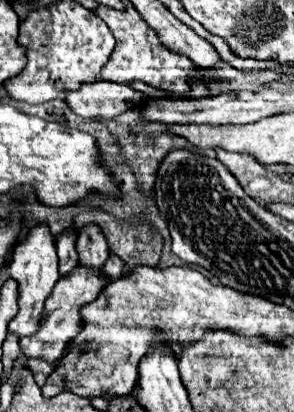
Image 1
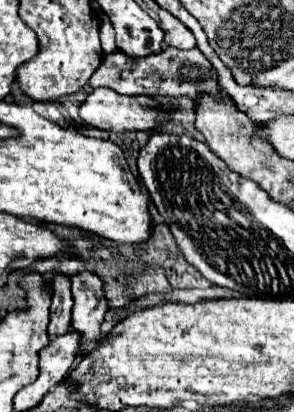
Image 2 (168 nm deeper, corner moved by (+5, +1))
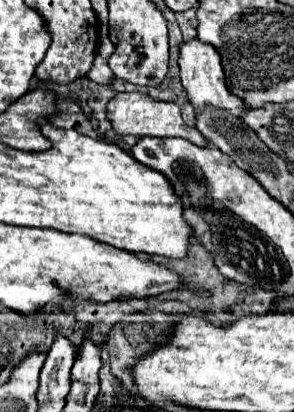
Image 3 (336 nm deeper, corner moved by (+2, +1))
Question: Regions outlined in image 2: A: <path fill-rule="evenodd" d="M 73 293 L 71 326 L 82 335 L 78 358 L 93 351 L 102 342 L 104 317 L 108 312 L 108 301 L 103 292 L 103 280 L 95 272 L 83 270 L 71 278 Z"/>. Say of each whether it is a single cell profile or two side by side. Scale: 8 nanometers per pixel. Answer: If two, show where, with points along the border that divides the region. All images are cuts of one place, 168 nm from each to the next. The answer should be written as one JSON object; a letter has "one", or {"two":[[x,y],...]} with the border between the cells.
{"A":"one"}

